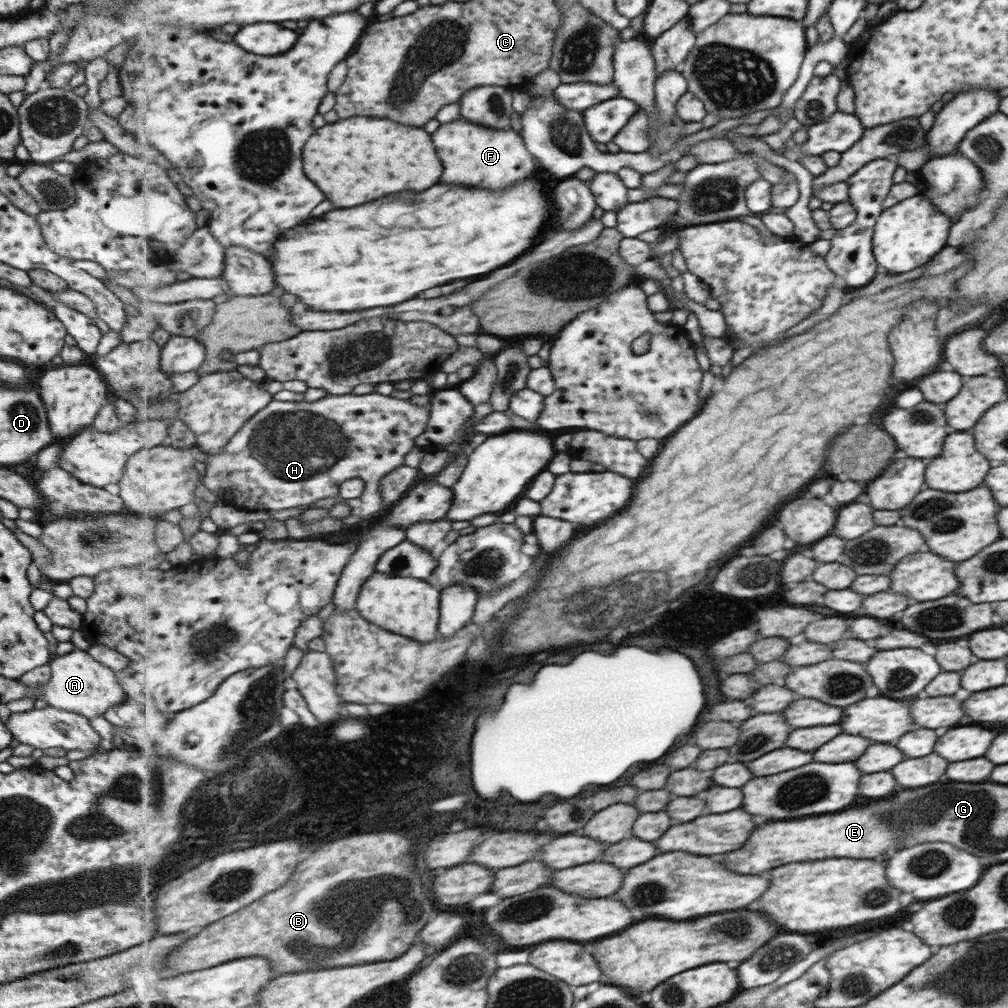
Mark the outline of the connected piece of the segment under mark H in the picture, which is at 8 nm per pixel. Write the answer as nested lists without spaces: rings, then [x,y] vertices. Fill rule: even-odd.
[[[345,394],[342,396],[329,395],[315,402],[279,402],[271,404],[259,414],[250,418],[238,434],[225,446],[219,454],[207,454],[206,472],[202,480],[205,487],[215,494],[219,500],[243,506],[242,510],[271,511],[287,510],[297,506],[313,505],[321,498],[337,498],[345,502],[355,517],[370,519],[374,513],[385,508],[380,482],[389,472],[405,465],[405,457],[413,448],[419,445],[419,438],[428,428],[428,422],[433,412],[433,402],[423,408],[397,400],[383,394]],[[349,478],[360,478],[364,481],[362,495],[357,498],[343,499],[339,496],[341,484]],[[244,498],[251,498],[253,504],[248,504]]]

